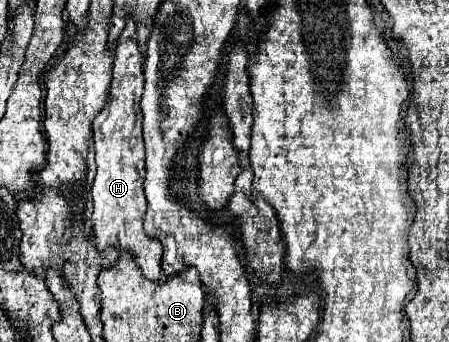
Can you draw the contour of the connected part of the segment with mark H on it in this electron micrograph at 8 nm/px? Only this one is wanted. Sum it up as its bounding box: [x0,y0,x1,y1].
[91,18,161,282]

